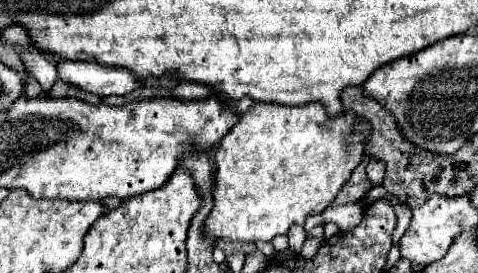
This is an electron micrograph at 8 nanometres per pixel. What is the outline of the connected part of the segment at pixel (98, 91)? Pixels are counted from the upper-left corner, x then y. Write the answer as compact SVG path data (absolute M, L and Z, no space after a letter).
M58 61L56 63L58 79L66 85L72 85L80 91L94 93L98 97L108 95L128 95L144 83L136 83L128 71L122 67L104 67L98 63L76 63L76 61Z

